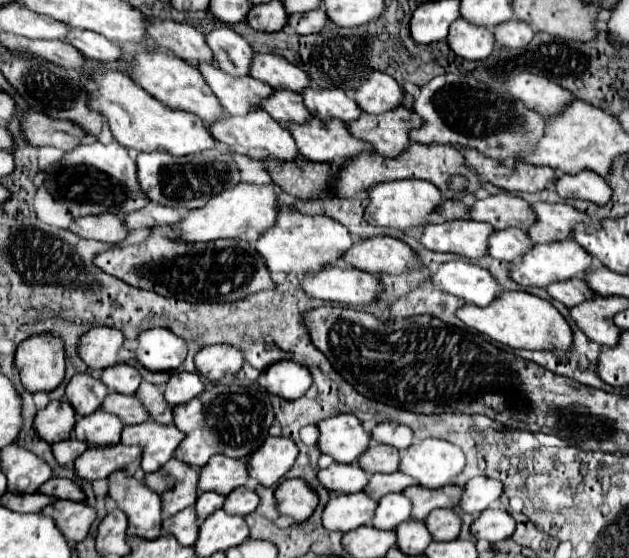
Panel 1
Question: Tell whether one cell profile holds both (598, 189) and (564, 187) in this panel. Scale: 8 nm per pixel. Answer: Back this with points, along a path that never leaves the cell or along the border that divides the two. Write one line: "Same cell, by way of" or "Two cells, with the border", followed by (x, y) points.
Same cell, by way of (590, 183)

